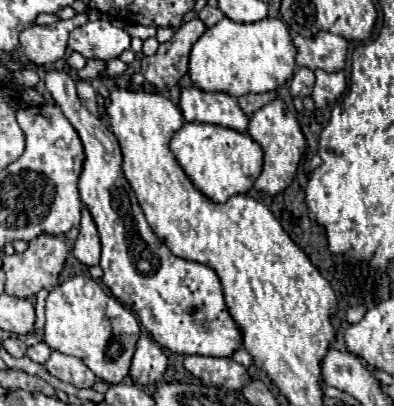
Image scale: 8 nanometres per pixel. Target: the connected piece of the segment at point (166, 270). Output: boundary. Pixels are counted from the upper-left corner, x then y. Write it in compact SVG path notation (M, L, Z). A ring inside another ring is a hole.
M50 70L46 74L46 90L74 126L84 146L78 190L100 232L102 282L124 306L138 314L140 324L150 332L158 346L182 356L232 356L232 352L240 348L242 336L228 314L216 272L204 264L174 256L152 232L124 178L122 152L116 136L98 116L84 108L76 94L76 82L62 70Z

